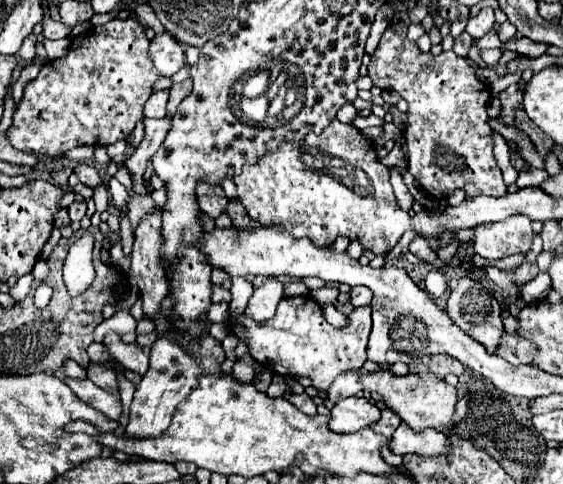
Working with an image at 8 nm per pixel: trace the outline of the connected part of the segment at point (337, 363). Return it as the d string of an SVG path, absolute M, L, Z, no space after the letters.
M309 295L283 297L271 321L255 323L249 317L243 317L243 325L247 327L250 355L257 363L283 377L309 377L315 389L325 391L331 387L335 377L351 369L361 369L367 361L365 349L371 333L371 307L353 309L347 317L347 325L343 329L335 329L325 321L319 303Z

